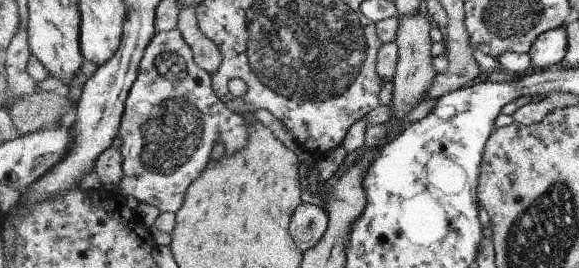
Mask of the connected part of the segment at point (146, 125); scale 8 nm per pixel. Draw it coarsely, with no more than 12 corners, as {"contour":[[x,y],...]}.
{"contour":[[182,30],[157,32],[120,136],[122,196],[182,211],[248,145]]}

